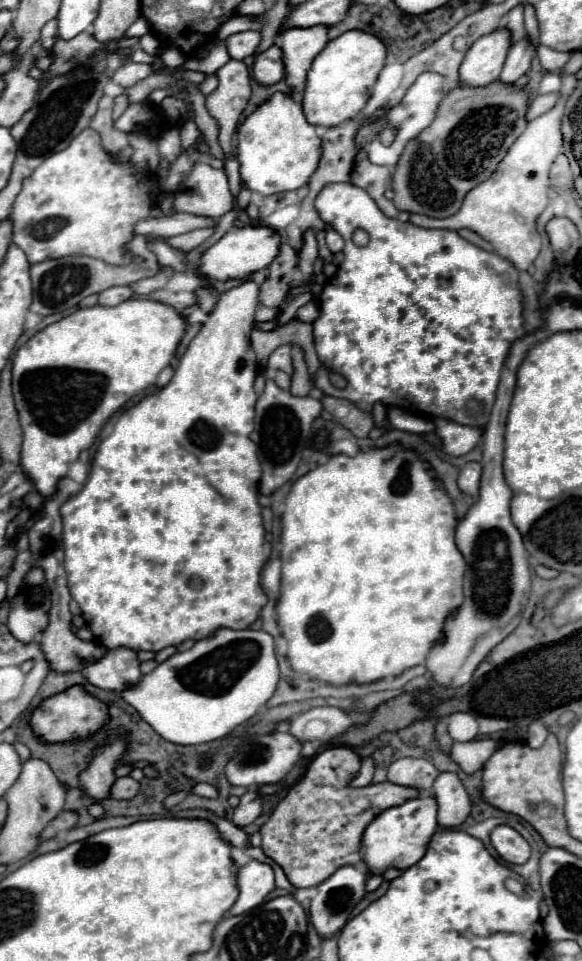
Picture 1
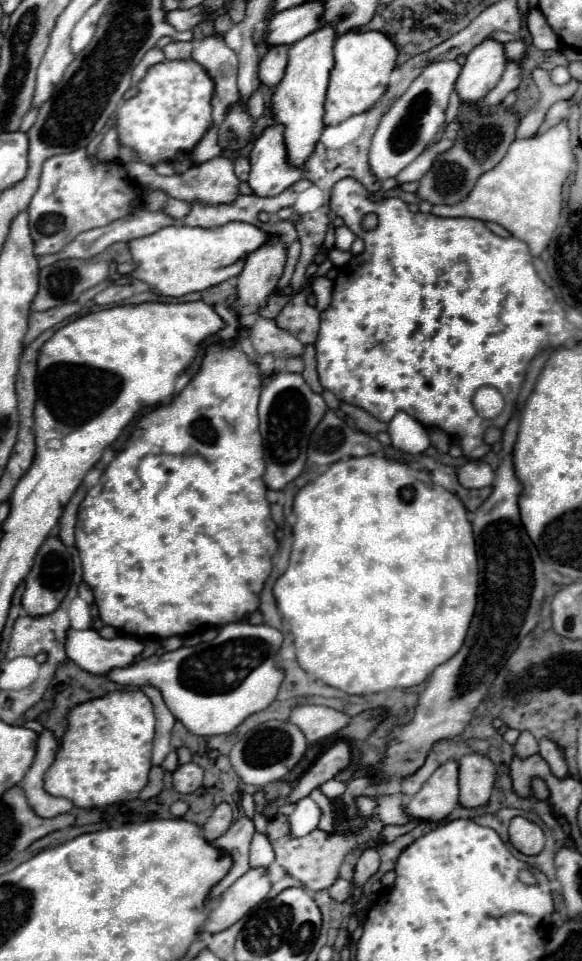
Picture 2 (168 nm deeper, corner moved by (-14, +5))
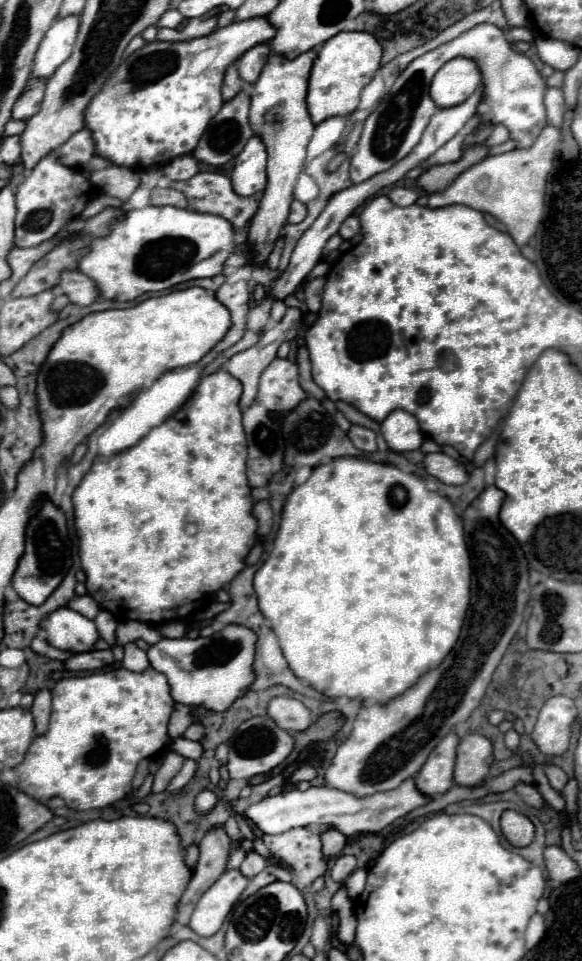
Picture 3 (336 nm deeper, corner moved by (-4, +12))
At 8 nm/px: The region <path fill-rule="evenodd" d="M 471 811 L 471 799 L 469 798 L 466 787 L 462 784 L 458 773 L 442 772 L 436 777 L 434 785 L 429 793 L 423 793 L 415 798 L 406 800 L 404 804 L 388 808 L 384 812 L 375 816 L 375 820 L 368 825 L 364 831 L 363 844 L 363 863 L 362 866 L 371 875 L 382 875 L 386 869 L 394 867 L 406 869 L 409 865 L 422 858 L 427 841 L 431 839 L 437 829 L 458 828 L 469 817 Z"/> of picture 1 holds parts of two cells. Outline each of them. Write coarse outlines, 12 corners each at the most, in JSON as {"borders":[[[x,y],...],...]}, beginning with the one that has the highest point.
{"borders":[[[442,772],[429,793],[441,829],[469,817],[471,799],[458,773]],[[430,793],[375,816],[364,831],[371,875],[422,858],[439,824]]]}

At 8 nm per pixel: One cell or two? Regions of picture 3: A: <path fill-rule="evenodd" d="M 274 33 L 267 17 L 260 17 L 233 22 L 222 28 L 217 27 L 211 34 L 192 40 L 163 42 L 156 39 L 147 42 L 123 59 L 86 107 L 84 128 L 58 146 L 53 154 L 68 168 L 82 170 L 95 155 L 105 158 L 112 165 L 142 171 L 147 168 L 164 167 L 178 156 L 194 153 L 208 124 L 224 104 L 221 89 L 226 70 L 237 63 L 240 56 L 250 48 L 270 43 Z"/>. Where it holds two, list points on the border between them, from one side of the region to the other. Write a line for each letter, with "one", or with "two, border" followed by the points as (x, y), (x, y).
A: two, border (84, 128), (91, 134), (95, 154)

